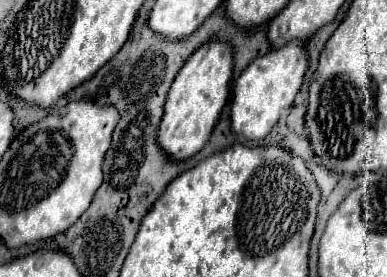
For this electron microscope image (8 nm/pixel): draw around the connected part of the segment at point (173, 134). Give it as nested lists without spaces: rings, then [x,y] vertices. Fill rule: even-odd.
[[[207,41],[185,61],[181,71],[177,73],[175,81],[169,87],[167,101],[163,107],[165,115],[157,131],[157,143],[171,159],[189,159],[195,153],[199,153],[203,145],[209,141],[209,135],[219,119],[219,113],[229,99],[233,61],[235,53],[229,43]]]

